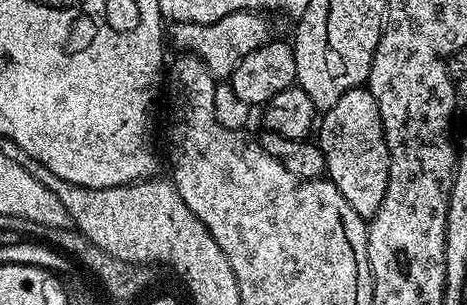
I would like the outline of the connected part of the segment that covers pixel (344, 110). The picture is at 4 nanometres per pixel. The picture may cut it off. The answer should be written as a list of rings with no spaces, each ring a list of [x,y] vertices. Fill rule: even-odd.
[[[367,87],[352,89],[339,99],[339,103],[324,110],[319,117],[315,141],[325,156],[328,180],[341,192],[343,199],[347,199],[347,203],[355,207],[360,217],[371,219],[375,216],[387,191],[389,152],[381,126],[379,107],[372,97],[372,91]]]

